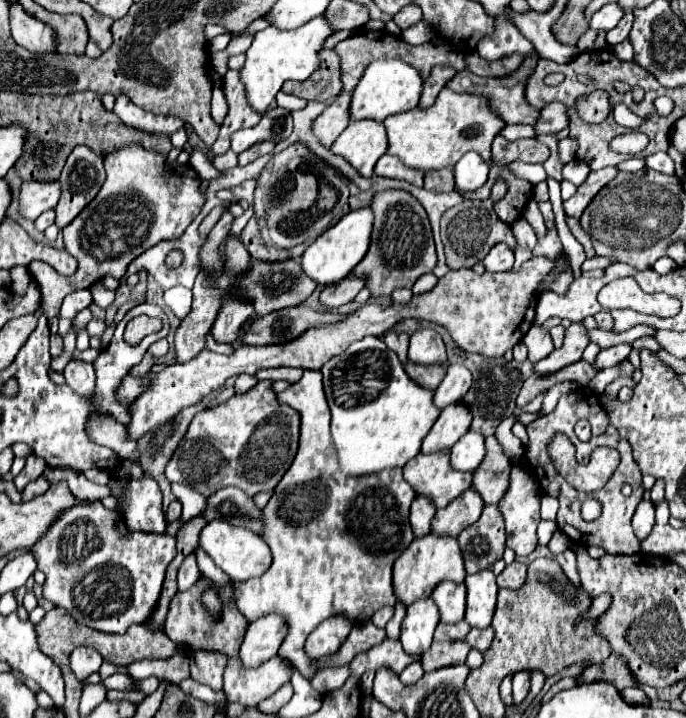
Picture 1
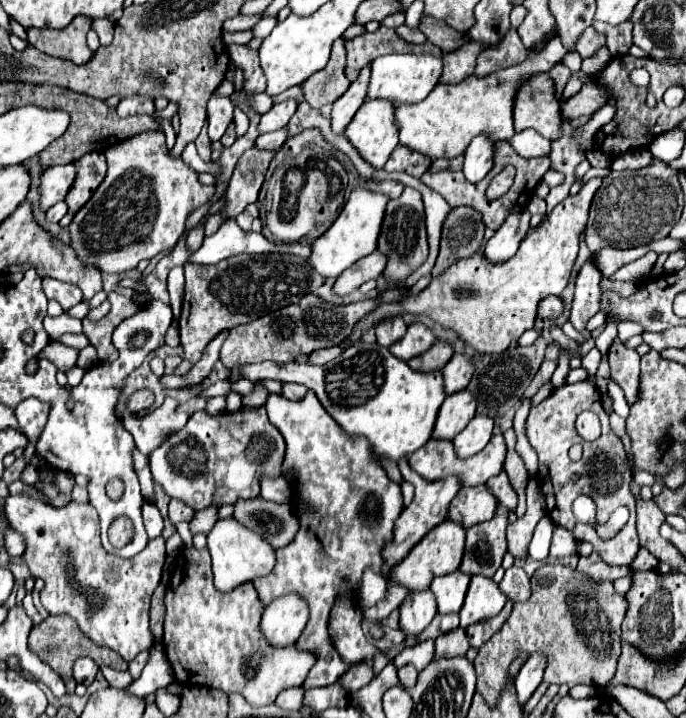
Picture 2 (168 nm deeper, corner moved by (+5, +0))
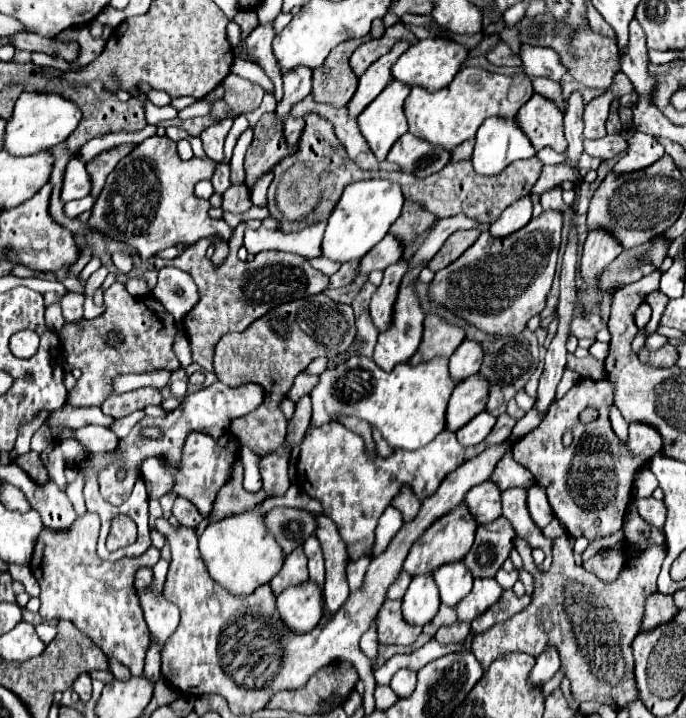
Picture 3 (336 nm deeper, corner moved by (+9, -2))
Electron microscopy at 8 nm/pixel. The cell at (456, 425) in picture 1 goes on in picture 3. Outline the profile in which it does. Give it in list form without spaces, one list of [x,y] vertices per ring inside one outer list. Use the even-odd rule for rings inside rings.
[[[480,373],[462,379],[462,383],[456,385],[452,399],[448,403],[446,429],[458,431],[472,417],[482,413],[486,409],[488,395],[490,395],[490,383],[486,383],[486,379],[482,379]]]

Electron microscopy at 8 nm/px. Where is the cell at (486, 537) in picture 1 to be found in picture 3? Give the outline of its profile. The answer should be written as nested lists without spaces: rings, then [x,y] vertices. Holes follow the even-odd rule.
[[[506,517],[480,525],[476,541],[462,559],[474,577],[494,577],[514,547],[514,529]]]

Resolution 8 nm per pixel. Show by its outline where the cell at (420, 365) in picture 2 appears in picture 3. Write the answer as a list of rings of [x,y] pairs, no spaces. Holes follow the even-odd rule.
[[[432,313],[426,315],[424,317],[424,337],[422,337],[418,351],[410,359],[410,363],[412,365],[424,363],[438,355],[450,357],[456,351],[456,347],[464,341],[464,335],[466,335],[464,329],[446,323],[446,319],[442,319],[440,315],[432,315]]]

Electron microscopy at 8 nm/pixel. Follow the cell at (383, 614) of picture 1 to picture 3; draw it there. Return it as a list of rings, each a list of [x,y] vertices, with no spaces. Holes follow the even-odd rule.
[[[400,571],[398,579],[390,585],[390,589],[386,593],[386,599],[402,599],[408,585],[410,585],[410,579],[412,579],[412,575],[406,575],[406,571]]]

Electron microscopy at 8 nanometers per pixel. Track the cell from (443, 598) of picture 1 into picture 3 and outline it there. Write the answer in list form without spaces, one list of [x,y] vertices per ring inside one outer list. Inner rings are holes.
[[[462,561],[454,565],[446,563],[446,567],[440,567],[438,571],[434,571],[434,581],[440,589],[442,603],[450,607],[454,607],[472,589],[472,575]]]

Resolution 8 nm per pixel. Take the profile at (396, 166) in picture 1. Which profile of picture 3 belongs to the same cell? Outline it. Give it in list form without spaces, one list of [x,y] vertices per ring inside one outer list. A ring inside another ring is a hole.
[[[406,133],[394,143],[386,159],[400,165],[400,169],[406,173],[428,177],[442,171],[442,167],[450,163],[450,155],[452,151],[434,147],[432,143],[426,143],[424,139]]]

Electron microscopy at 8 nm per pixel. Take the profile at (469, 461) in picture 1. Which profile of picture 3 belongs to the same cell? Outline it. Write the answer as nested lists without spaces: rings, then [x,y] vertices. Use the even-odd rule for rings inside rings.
[[[482,411],[474,419],[470,419],[462,429],[458,429],[456,437],[462,447],[474,447],[486,439],[486,435],[492,431],[494,423],[496,423],[496,417],[488,411]]]

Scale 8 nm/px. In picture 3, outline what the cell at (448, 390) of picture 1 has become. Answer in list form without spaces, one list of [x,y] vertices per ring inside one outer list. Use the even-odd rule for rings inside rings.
[[[462,341],[460,347],[454,351],[454,355],[450,357],[450,375],[452,379],[458,383],[474,373],[480,371],[484,359],[484,351],[480,347],[480,343],[476,341]]]

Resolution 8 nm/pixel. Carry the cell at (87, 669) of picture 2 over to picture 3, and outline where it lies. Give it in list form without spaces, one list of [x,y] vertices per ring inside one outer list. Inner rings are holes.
[[[84,673],[84,675],[80,675],[80,677],[76,679],[74,691],[78,693],[80,701],[88,701],[88,699],[92,697],[92,683],[90,683],[90,675],[88,675],[88,673]]]

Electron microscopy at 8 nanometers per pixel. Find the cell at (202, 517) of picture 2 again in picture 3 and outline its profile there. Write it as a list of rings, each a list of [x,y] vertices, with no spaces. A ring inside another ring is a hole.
[[[236,459],[234,461],[234,471],[230,473],[228,483],[222,487],[222,491],[218,491],[214,509],[210,513],[210,521],[218,521],[224,519],[228,515],[234,513],[242,513],[246,509],[254,509],[256,505],[260,505],[264,499],[268,499],[270,495],[266,495],[264,491],[258,493],[248,493],[242,487],[242,461]]]

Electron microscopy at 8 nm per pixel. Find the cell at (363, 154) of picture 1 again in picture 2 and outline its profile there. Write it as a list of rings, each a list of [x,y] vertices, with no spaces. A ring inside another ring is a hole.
[[[366,101],[346,127],[344,137],[364,161],[374,169],[382,169],[398,145],[394,107],[388,101]]]

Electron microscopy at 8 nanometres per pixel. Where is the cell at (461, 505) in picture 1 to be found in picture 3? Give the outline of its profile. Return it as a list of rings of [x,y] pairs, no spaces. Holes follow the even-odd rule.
[[[486,481],[476,485],[468,491],[464,503],[472,511],[472,515],[478,519],[480,525],[492,523],[502,515],[502,501],[500,501],[500,489],[496,483]]]

